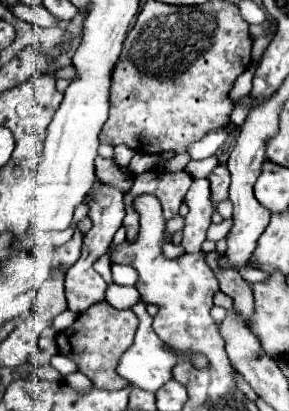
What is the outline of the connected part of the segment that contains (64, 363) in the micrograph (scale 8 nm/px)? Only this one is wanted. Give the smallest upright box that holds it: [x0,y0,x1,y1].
[52,354,78,376]

